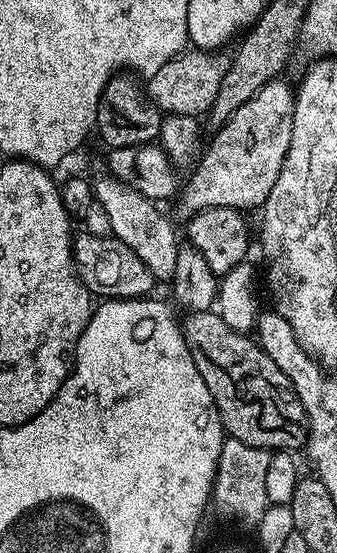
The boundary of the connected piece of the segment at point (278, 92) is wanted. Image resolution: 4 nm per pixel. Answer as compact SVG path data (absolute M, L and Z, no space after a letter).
M276 78L261 86L261 90L257 90L257 94L253 94L253 98L249 98L249 102L241 106L241 110L237 110L223 124L218 125L216 132L219 133L212 140L210 137L197 167L188 175L192 176L185 180L174 201L175 212L180 216L180 221L186 222L201 210L210 208L262 209L264 202L269 198L269 190L273 190L277 176L281 174L281 166L285 166L289 142L293 138L296 89L292 85L290 88L285 81L286 79Z

